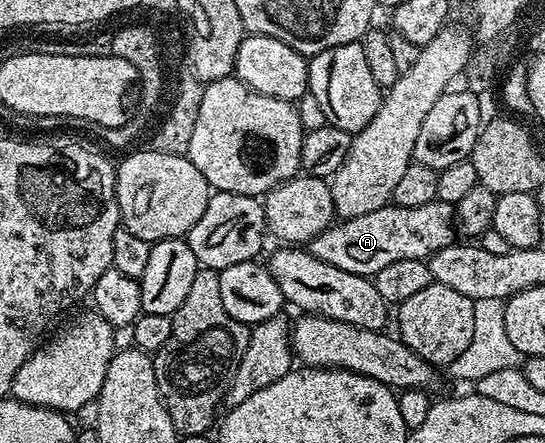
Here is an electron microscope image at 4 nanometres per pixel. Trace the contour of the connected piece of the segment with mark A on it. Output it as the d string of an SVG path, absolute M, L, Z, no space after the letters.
M434 200L422 207L398 207L389 203L378 207L378 211L369 211L366 215L337 220L327 229L323 229L314 240L307 242L306 249L312 253L314 259L320 259L322 263L331 263L341 271L350 271L354 275L371 279L389 263L398 263L402 259L425 260L442 247L453 244L457 237L458 226L454 209L445 201Z

